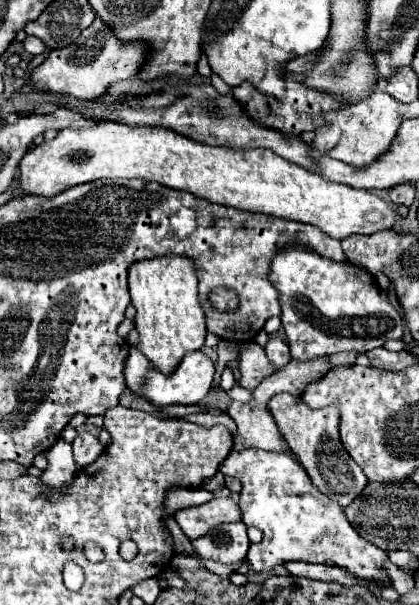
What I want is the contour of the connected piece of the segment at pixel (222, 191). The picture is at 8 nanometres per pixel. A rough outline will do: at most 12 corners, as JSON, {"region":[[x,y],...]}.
{"region":[[65,128],[21,158],[51,198],[155,180],[335,240],[389,230],[393,206],[269,150],[169,128]]}

